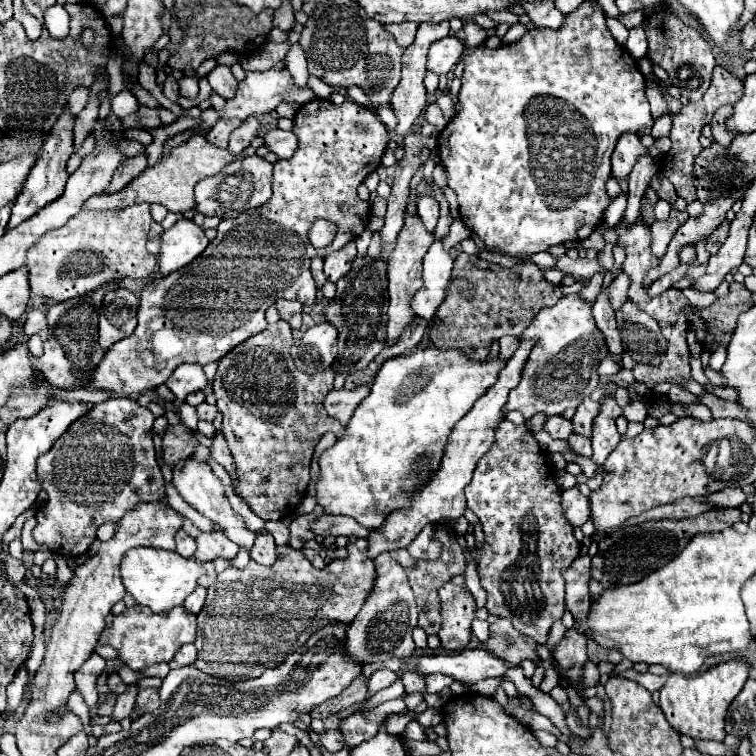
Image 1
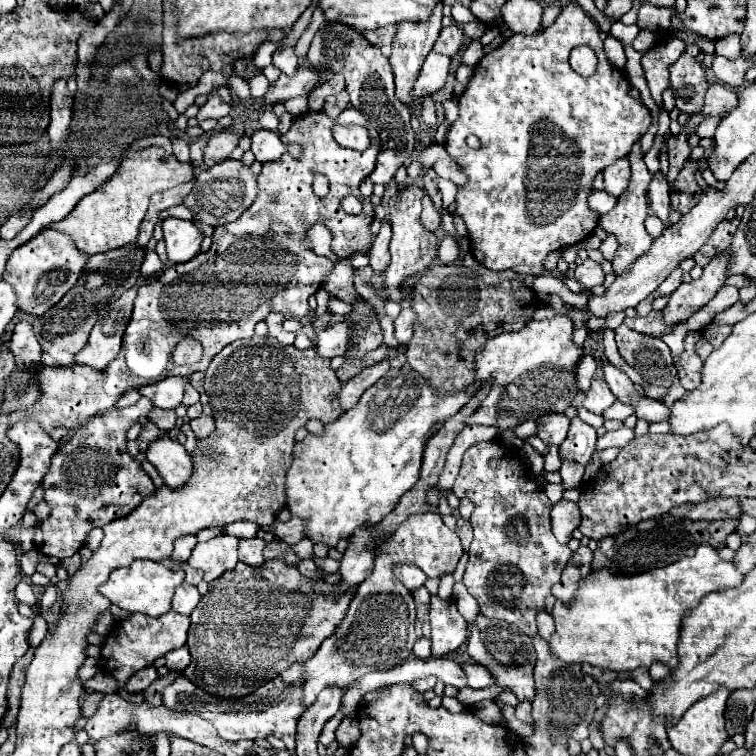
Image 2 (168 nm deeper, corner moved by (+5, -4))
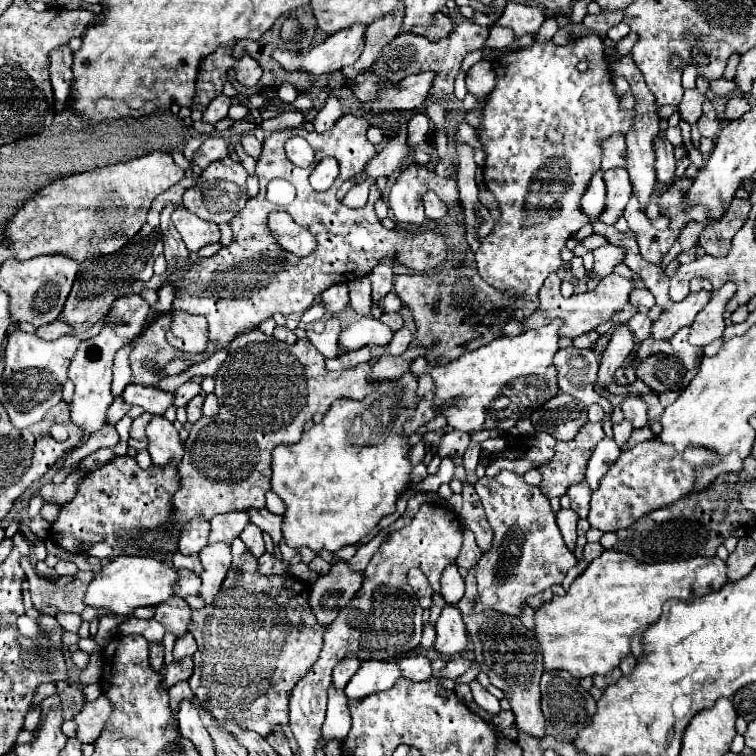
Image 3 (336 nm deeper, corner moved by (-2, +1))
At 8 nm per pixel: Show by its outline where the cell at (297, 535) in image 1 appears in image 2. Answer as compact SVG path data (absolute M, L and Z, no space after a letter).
M273 541L265 547L265 553L263 553L265 559L281 559L283 563L289 563L293 567L297 567L299 563L299 557L293 553L293 549L285 543L285 541Z

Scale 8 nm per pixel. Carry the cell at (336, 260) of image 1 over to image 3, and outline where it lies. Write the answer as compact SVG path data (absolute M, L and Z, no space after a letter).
M394 292L386 294L386 296L378 302L378 308L380 308L382 312L396 312L396 310L400 310L400 306L402 306L402 302L398 300L398 296L396 296Z

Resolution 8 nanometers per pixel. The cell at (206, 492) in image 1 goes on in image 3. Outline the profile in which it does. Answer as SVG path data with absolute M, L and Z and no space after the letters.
M154 416L146 428L146 434L148 452L156 466L166 466L170 460L174 464L180 464L184 456L184 444L180 442L176 428L164 416Z

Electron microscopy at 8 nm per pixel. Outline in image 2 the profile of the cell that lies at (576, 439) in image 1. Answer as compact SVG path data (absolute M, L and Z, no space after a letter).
M563 463L561 469L559 469L559 473L561 473L561 477L563 477L561 485L563 485L565 491L567 491L567 489L579 489L581 483L583 483L585 467L583 467L583 465L565 465L565 463Z

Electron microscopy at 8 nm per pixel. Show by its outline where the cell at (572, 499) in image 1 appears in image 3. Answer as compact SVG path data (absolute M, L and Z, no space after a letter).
M562 508L556 514L556 522L558 522L558 528L560 528L562 536L564 536L566 546L570 550L574 550L574 546L576 546L576 522L578 522L578 514L572 508L568 508L568 510Z

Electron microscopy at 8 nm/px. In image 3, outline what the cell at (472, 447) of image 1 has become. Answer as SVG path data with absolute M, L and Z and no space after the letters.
M338 560L326 576L320 576L310 590L310 606L318 624L330 624L362 586L364 572L350 570L346 560Z

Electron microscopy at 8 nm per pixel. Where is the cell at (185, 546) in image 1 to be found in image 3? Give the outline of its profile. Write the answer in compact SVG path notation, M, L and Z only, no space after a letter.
M192 520L182 530L182 536L178 540L178 552L186 556L198 554L208 544L208 532L210 524L206 520Z

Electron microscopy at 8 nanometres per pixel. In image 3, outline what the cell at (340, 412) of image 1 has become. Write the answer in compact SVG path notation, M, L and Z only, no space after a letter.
M418 346L408 348L402 356L390 356L390 354L380 356L380 360L376 360L376 364L372 364L372 368L370 368L370 380L380 382L380 380L386 380L386 378L402 376L404 372L408 372L410 362L416 356L424 356L424 350L418 348Z

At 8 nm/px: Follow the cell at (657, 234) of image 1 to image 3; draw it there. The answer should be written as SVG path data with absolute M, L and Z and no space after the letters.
M658 134L654 140L654 148L656 148L658 182L662 182L662 186L668 188L668 182L674 182L674 168L676 168L674 146L666 138L660 138L660 134Z

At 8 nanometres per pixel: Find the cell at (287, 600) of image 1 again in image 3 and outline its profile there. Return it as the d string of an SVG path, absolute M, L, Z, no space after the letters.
M236 538L232 542L232 566L222 582L222 590L210 604L192 612L190 634L196 638L198 650L194 654L194 674L188 684L200 704L214 716L234 720L260 736L270 734L276 724L282 724L284 734L292 744L294 736L288 728L288 694L318 660L326 634L326 626L320 626L318 620L314 620L314 612L310 612L310 584L292 574L260 574L256 558L246 550L244 542Z

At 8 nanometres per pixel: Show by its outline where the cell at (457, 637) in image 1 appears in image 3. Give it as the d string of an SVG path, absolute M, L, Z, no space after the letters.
M446 604L436 622L436 642L434 648L444 656L456 656L468 644L468 632L462 622L462 614L456 606Z

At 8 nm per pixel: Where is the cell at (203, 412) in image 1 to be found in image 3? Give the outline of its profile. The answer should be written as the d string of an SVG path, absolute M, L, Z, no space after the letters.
M196 396L188 406L186 406L186 412L188 412L188 422L196 422L200 420L202 416L202 404L204 404L204 398L202 396Z

